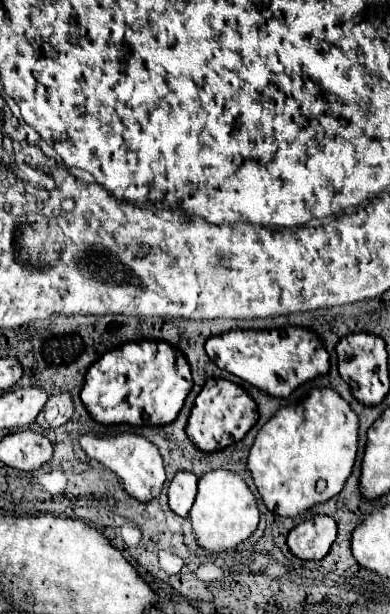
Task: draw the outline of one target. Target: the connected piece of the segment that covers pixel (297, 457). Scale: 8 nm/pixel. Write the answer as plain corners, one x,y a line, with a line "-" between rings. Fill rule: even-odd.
315,388
309,394
309,398
303,400
301,404
281,408
259,430
255,444
249,452
249,460
247,460
247,468
253,476
257,492
263,498
263,504
267,506
267,510
271,510
279,516
285,516
285,518
295,518
297,514
305,514
305,510
313,508
315,504
327,502
333,496
337,496
343,490
343,484
353,470
353,462
357,456
357,430
359,430
357,414
331,388
-
319,478
323,478
327,482
327,490
323,494
319,494
315,490
315,484

